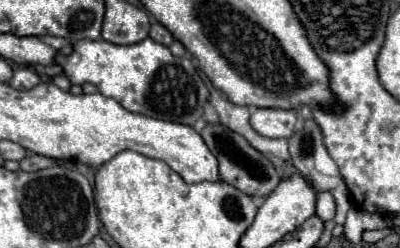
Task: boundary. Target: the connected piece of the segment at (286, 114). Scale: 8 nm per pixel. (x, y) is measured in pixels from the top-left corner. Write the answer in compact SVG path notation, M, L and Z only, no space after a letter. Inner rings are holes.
M255 109L251 113L251 127L263 137L289 137L297 121L295 109Z

